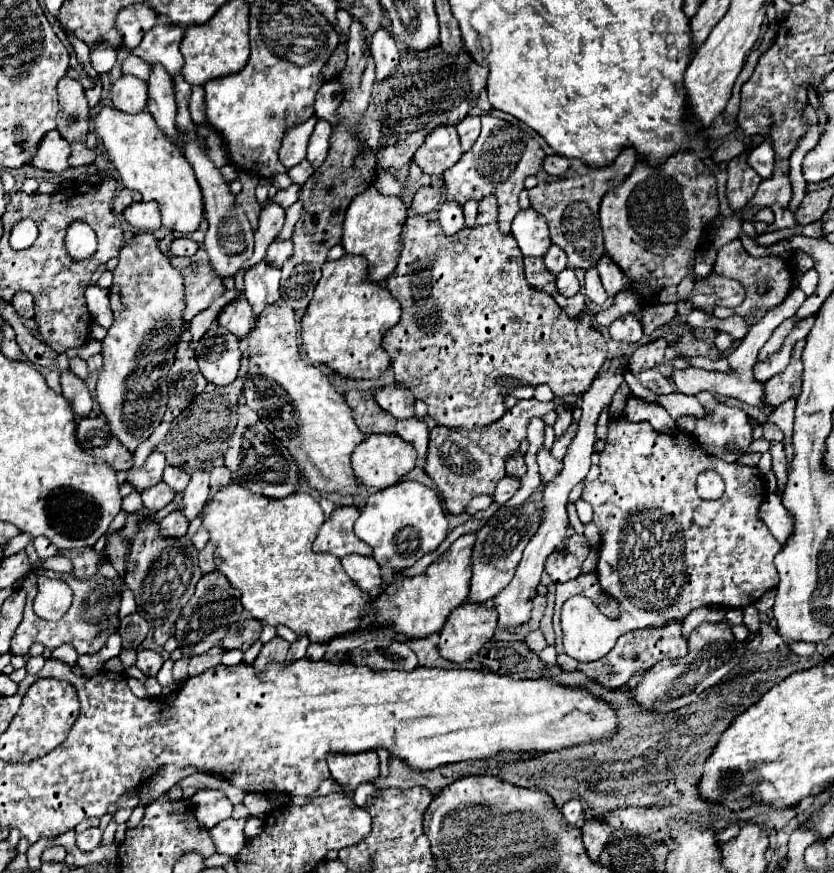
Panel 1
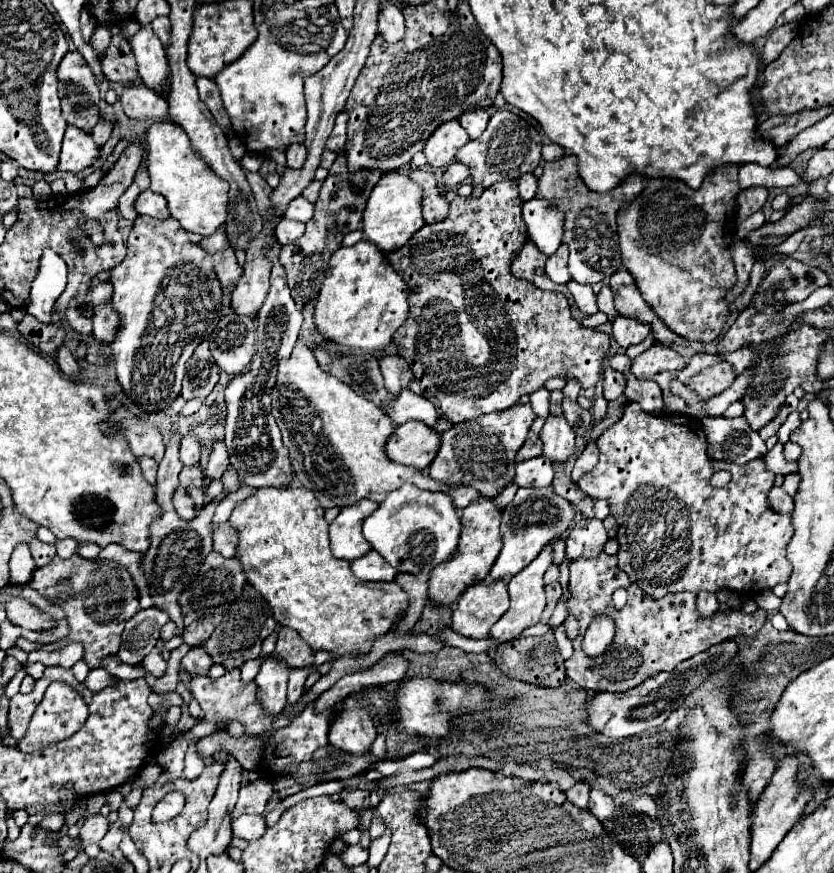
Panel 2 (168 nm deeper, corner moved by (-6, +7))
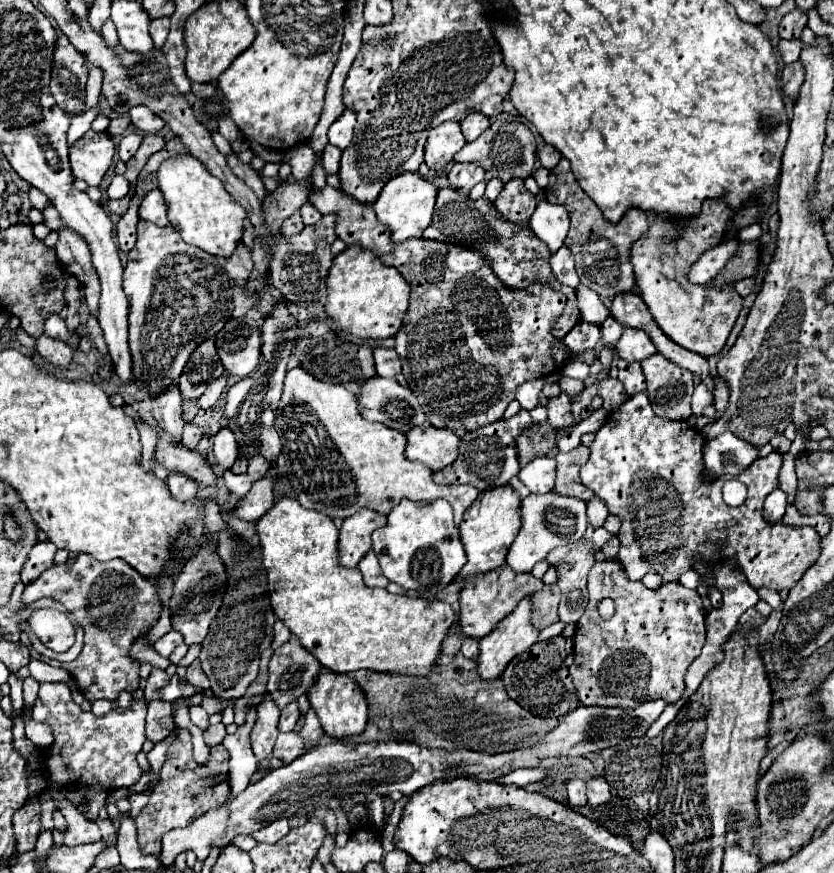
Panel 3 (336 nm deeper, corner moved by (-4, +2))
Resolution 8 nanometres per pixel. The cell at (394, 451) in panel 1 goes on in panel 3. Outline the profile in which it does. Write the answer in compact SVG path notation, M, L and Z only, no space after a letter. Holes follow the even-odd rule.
M431 424L415 426L407 432L405 456L427 464L433 472L451 466L459 454L459 436L447 428L435 428Z

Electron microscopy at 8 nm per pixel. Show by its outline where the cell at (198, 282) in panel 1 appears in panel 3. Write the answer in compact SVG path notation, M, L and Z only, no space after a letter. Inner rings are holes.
M239 244L239 248L235 250L233 256L227 258L227 274L229 278L233 278L235 282L247 282L247 274L251 274L251 250L243 244Z

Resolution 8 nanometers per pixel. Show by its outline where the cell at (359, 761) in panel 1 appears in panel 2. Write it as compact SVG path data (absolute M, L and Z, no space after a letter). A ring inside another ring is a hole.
M347 699L343 711L331 723L329 745L351 755L363 755L371 751L375 737L377 727L371 717L359 709L355 699Z

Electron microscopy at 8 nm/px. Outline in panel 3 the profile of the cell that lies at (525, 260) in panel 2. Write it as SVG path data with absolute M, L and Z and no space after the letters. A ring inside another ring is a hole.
M441 188L439 196L437 196L437 204L435 204L435 218L431 220L431 226L423 232L423 238L447 242L447 244L461 244L461 246L479 250L479 254L483 254L483 258L487 258L495 276L507 288L517 290L517 288L527 288L531 282L547 282L555 290L563 292L567 296L567 318L559 318L555 324L551 324L551 334L555 334L555 338L561 340L581 320L575 290L555 282L555 278L551 274L551 266L549 266L551 254L545 248L527 246L527 248L509 248L507 250L509 244L543 244L543 242L539 238L535 238L535 234L531 234L529 226L515 226L515 224L507 222L493 208L493 202L489 202L487 198L471 200L467 194L459 194L453 188Z

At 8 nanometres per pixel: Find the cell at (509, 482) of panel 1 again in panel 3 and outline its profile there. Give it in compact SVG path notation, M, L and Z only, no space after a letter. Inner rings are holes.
M543 456L525 464L519 472L521 482L535 494L551 492L555 486L555 458Z

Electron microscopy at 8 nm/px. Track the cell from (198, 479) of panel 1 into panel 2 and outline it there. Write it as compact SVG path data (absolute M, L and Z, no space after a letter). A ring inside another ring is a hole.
M215 443L211 455L209 455L209 461L207 461L207 467L205 467L205 477L207 479L221 479L225 467L229 465L229 455L227 455L227 449L223 443Z

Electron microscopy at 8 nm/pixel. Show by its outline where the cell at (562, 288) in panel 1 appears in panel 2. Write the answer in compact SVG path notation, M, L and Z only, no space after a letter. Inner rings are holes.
M569 281L569 283L567 283L567 289L569 289L569 293L573 295L575 305L577 305L583 313L593 315L593 313L599 311L599 309L597 309L597 301L595 301L595 293L593 293L591 285L577 283L577 281Z

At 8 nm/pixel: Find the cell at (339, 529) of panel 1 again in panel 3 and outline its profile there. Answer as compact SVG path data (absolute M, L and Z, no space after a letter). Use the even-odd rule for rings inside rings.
M367 508L345 518L341 526L341 534L339 534L341 566L355 568L359 564L359 560L371 550L371 534L381 524L387 524L387 518Z

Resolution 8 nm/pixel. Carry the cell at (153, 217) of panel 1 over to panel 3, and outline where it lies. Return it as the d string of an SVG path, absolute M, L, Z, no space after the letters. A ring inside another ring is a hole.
M159 188L151 190L143 202L141 202L141 208L139 208L139 216L143 220L149 220L157 226L167 226L169 220L167 220L167 202L163 202L163 194Z

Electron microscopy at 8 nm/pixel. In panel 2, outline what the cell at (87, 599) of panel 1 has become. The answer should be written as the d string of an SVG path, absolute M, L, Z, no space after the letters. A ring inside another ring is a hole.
M71 555L69 559L55 557L49 565L35 569L29 587L33 587L43 597L55 597L53 585L61 577L69 577L73 583L73 597L63 603L65 615L67 615L67 625L69 625L69 635L65 639L61 639L61 643L55 641L49 645L37 645L37 643L27 641L27 643L23 643L25 645L23 649L31 651L35 645L35 649L53 651L71 641L81 641L85 647L85 661L91 669L95 669L95 667L99 667L99 663L105 655L113 655L119 651L125 621L141 609L137 587L133 583L129 571L123 565L117 565L113 561L87 561L81 555Z

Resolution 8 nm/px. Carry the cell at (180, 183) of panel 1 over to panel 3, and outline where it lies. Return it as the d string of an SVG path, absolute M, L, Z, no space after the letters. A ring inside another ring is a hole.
M175 156L165 160L157 172L157 178L169 204L169 222L175 230L179 230L181 238L213 256L229 258L241 242L247 212L239 206L239 202L235 202L235 198L231 198L221 180L209 174L207 168L193 156Z

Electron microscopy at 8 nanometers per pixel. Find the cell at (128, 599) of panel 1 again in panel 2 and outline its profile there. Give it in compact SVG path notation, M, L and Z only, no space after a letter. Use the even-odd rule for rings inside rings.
M139 457L139 467L143 471L143 477L149 479L149 485L155 485L155 477L157 477L157 461L153 461L151 457Z

